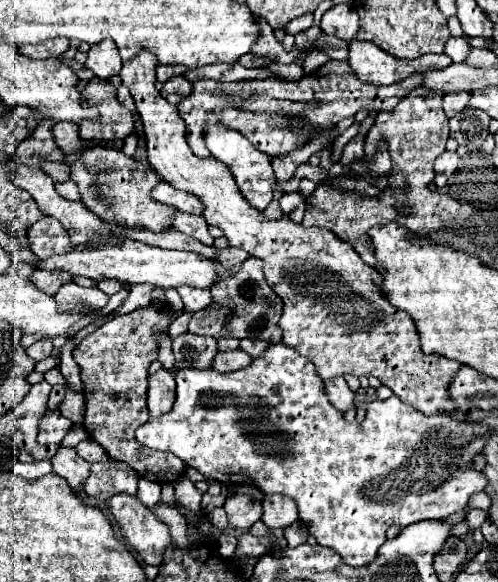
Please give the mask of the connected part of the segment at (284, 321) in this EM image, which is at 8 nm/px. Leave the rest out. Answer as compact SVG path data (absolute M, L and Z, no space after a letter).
M143 50L131 60L125 60L119 74L141 116L149 162L165 182L201 200L201 216L207 224L219 226L225 232L229 246L243 248L247 254L265 262L265 278L283 300L283 314L279 320L283 342L307 356L321 378L333 378L335 374L353 374L357 378L375 376L415 410L423 414L443 412L459 422L467 422L447 392L461 364L421 352L419 334L411 318L395 310L395 306L375 290L375 278L379 278L379 274L375 274L347 242L327 228L307 230L289 216L281 220L265 218L261 210L255 210L243 200L239 186L235 186L223 162L215 158L195 158L191 148L187 148L185 122L179 120L177 106L169 104L155 86L157 64L155 54Z

